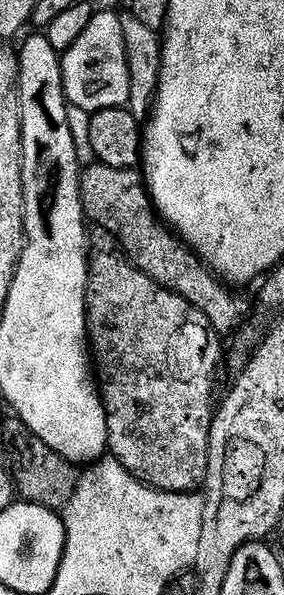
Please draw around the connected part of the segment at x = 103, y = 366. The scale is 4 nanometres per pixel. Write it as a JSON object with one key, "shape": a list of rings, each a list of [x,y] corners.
{"shape":[[[93,227],[90,232],[88,249],[88,342],[91,355],[94,357],[94,372],[98,377],[100,399],[104,401],[106,426],[108,427],[108,452],[111,459],[117,460],[136,480],[141,480],[149,488],[157,488],[159,492],[195,493],[203,485],[208,473],[208,447],[210,446],[210,430],[212,417],[218,400],[212,395],[216,392],[216,384],[212,379],[220,368],[221,337],[217,336],[212,323],[201,314],[190,302],[178,298],[170,290],[158,286],[146,274],[142,274],[128,261],[128,257],[117,251],[116,240],[106,230]]]}

